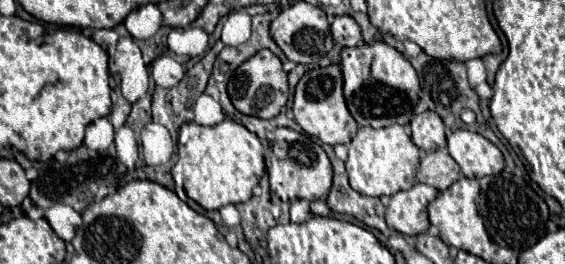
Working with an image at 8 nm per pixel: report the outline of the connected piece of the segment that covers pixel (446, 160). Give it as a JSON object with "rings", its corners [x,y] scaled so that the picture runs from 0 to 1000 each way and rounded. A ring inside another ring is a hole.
{"rings":[[[772,568],[772,576],[747,583],[736,667],[743,689],[768,705],[772,720],[789,720],[818,659],[814,659],[811,621],[789,568]]]}

